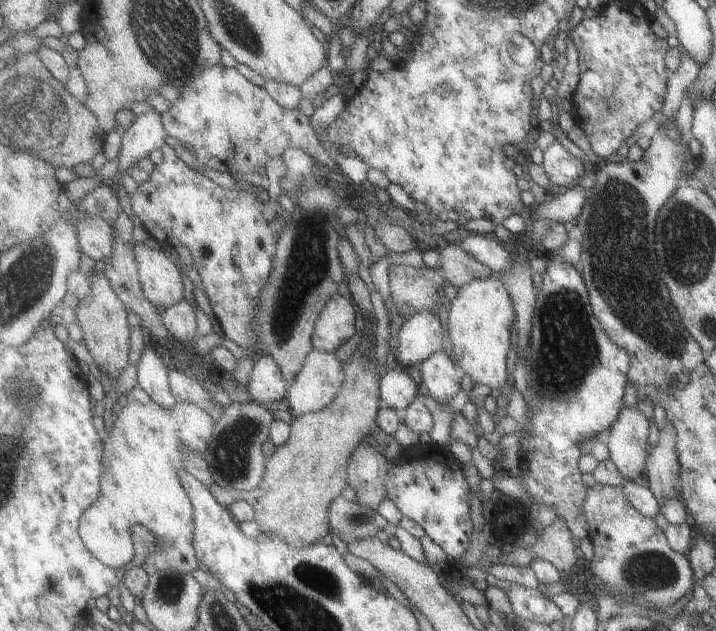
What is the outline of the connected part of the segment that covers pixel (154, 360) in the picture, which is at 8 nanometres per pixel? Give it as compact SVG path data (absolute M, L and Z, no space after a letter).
M154 345L145 346L146 350L138 364L138 384L153 395L162 406L172 408L178 404L170 382L172 368L164 364L163 357L158 354Z

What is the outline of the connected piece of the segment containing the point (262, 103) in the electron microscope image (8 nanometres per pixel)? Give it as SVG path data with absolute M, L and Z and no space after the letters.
M223 65L204 70L194 82L181 89L182 98L172 103L170 109L163 113L163 122L171 137L177 138L192 148L192 153L198 161L208 168L232 174L252 174L266 168L268 160L281 156L286 149L296 147L309 154L323 171L336 170L337 162L320 144L310 117L300 110L286 110L281 103L274 99L265 87L256 86L247 80L236 67Z

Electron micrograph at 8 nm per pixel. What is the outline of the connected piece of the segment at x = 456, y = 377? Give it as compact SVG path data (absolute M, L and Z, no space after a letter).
M443 349L436 350L420 364L421 389L438 404L450 402L461 390L462 368Z

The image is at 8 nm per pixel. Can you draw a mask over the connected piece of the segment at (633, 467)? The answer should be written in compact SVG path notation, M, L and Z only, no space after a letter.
M623 406L605 437L609 459L627 481L639 480L645 470L649 427L638 407Z

